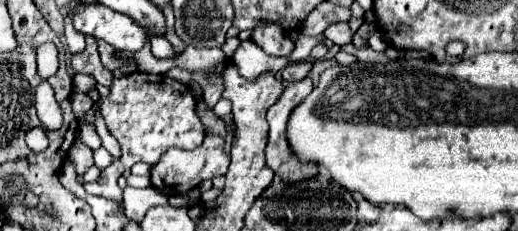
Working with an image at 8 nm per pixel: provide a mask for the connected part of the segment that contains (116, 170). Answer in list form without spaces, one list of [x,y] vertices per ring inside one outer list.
[[[133,72],[129,76],[115,78],[109,98],[101,98],[99,104],[109,132],[121,146],[121,158],[115,158],[113,164],[103,168],[95,182],[83,182],[84,189],[93,195],[122,201],[123,191],[117,180],[133,164],[145,162],[153,166],[171,146],[183,150],[195,150],[201,146],[205,131],[196,113],[197,98],[191,92],[193,90],[187,84],[181,84],[165,74]]]

